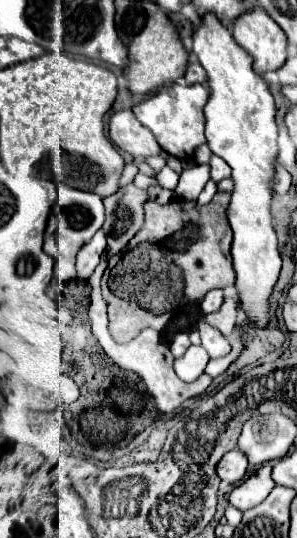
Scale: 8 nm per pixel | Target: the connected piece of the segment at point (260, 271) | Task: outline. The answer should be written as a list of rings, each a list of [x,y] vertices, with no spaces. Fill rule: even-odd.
[[[215,16],[201,20],[193,34],[193,54],[207,72],[207,86],[211,90],[205,104],[205,138],[211,152],[231,166],[233,192],[227,208],[227,218],[233,230],[233,266],[237,272],[235,290],[245,314],[255,326],[267,324],[267,300],[279,278],[281,256],[277,250],[277,236],[271,222],[273,180],[277,166],[277,124],[275,106],[269,86],[251,68],[251,56],[233,40],[231,32],[223,28]]]

